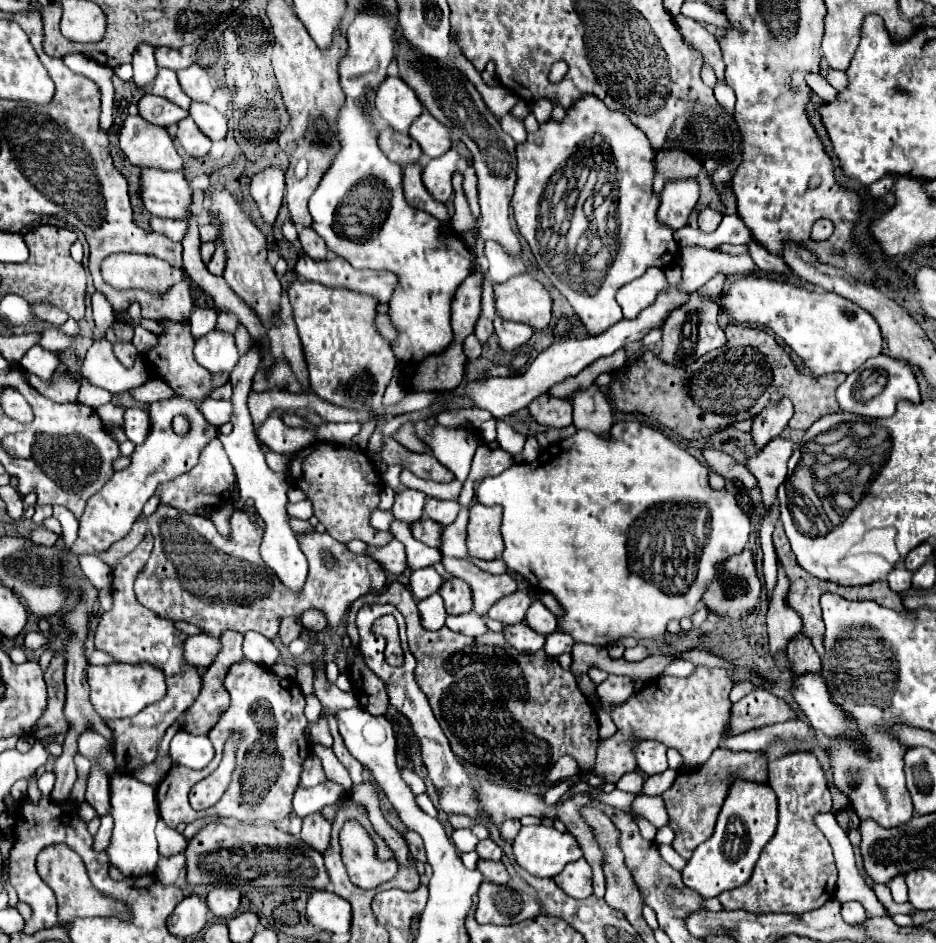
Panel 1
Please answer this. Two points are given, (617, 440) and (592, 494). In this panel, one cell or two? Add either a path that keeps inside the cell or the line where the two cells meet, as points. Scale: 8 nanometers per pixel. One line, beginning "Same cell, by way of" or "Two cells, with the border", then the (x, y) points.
Same cell, by way of (614, 470)

